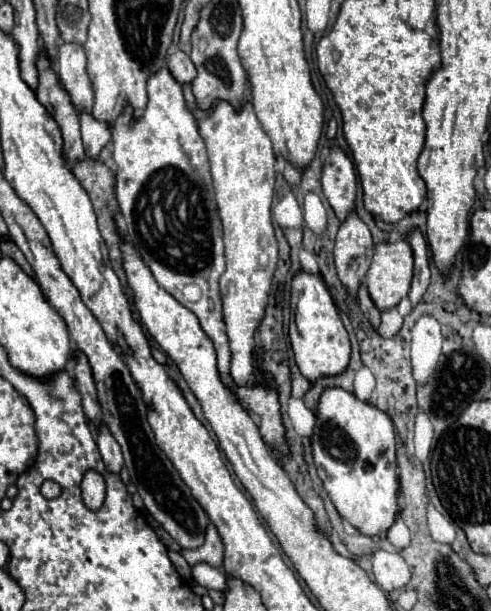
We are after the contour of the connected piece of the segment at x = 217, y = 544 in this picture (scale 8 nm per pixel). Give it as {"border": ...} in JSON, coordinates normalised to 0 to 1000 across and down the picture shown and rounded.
{"border":[[[434,858],[422,861],[422,877],[418,877],[418,890],[401,900],[373,900],[369,903],[377,910],[377,917],[397,926],[397,923],[426,923],[434,930],[450,930],[454,923],[454,887],[438,867]]]}

